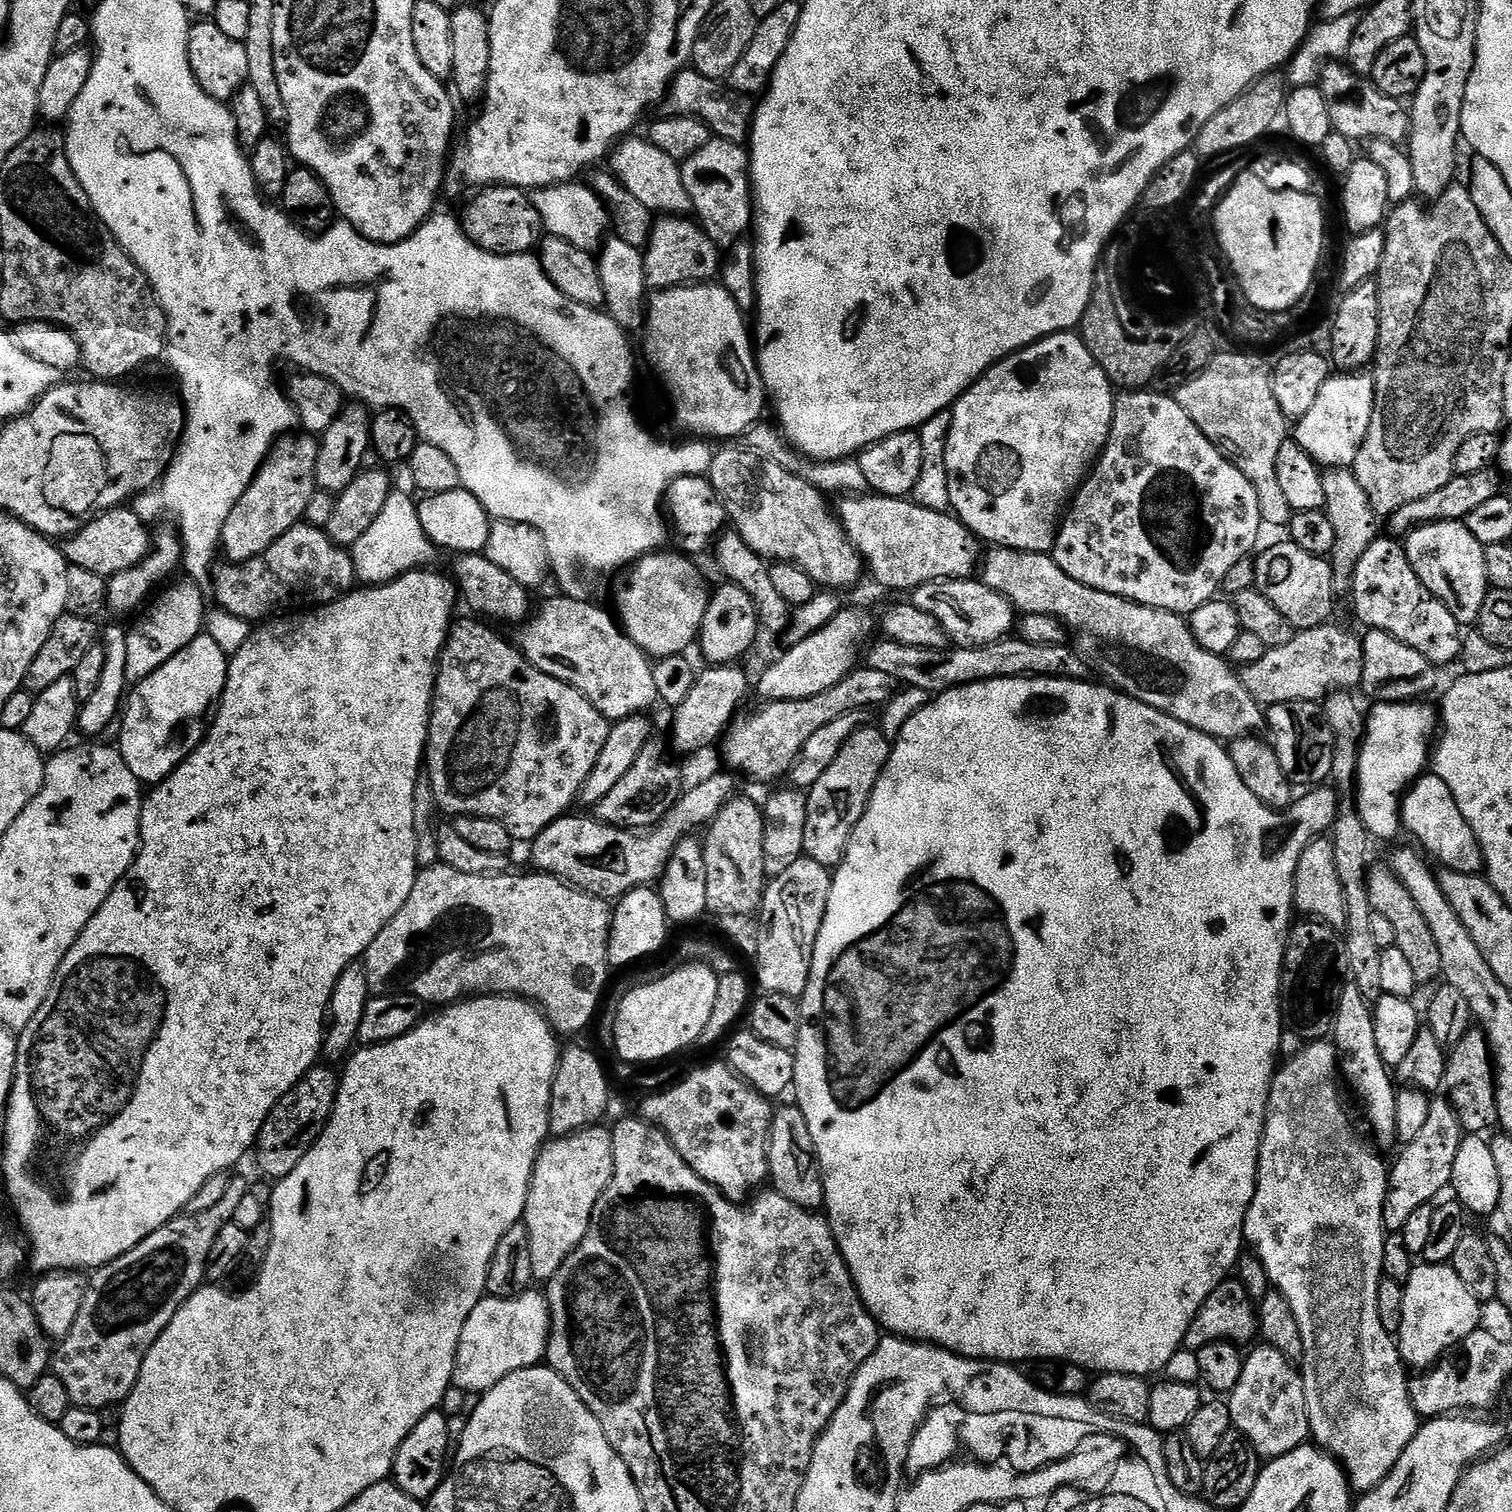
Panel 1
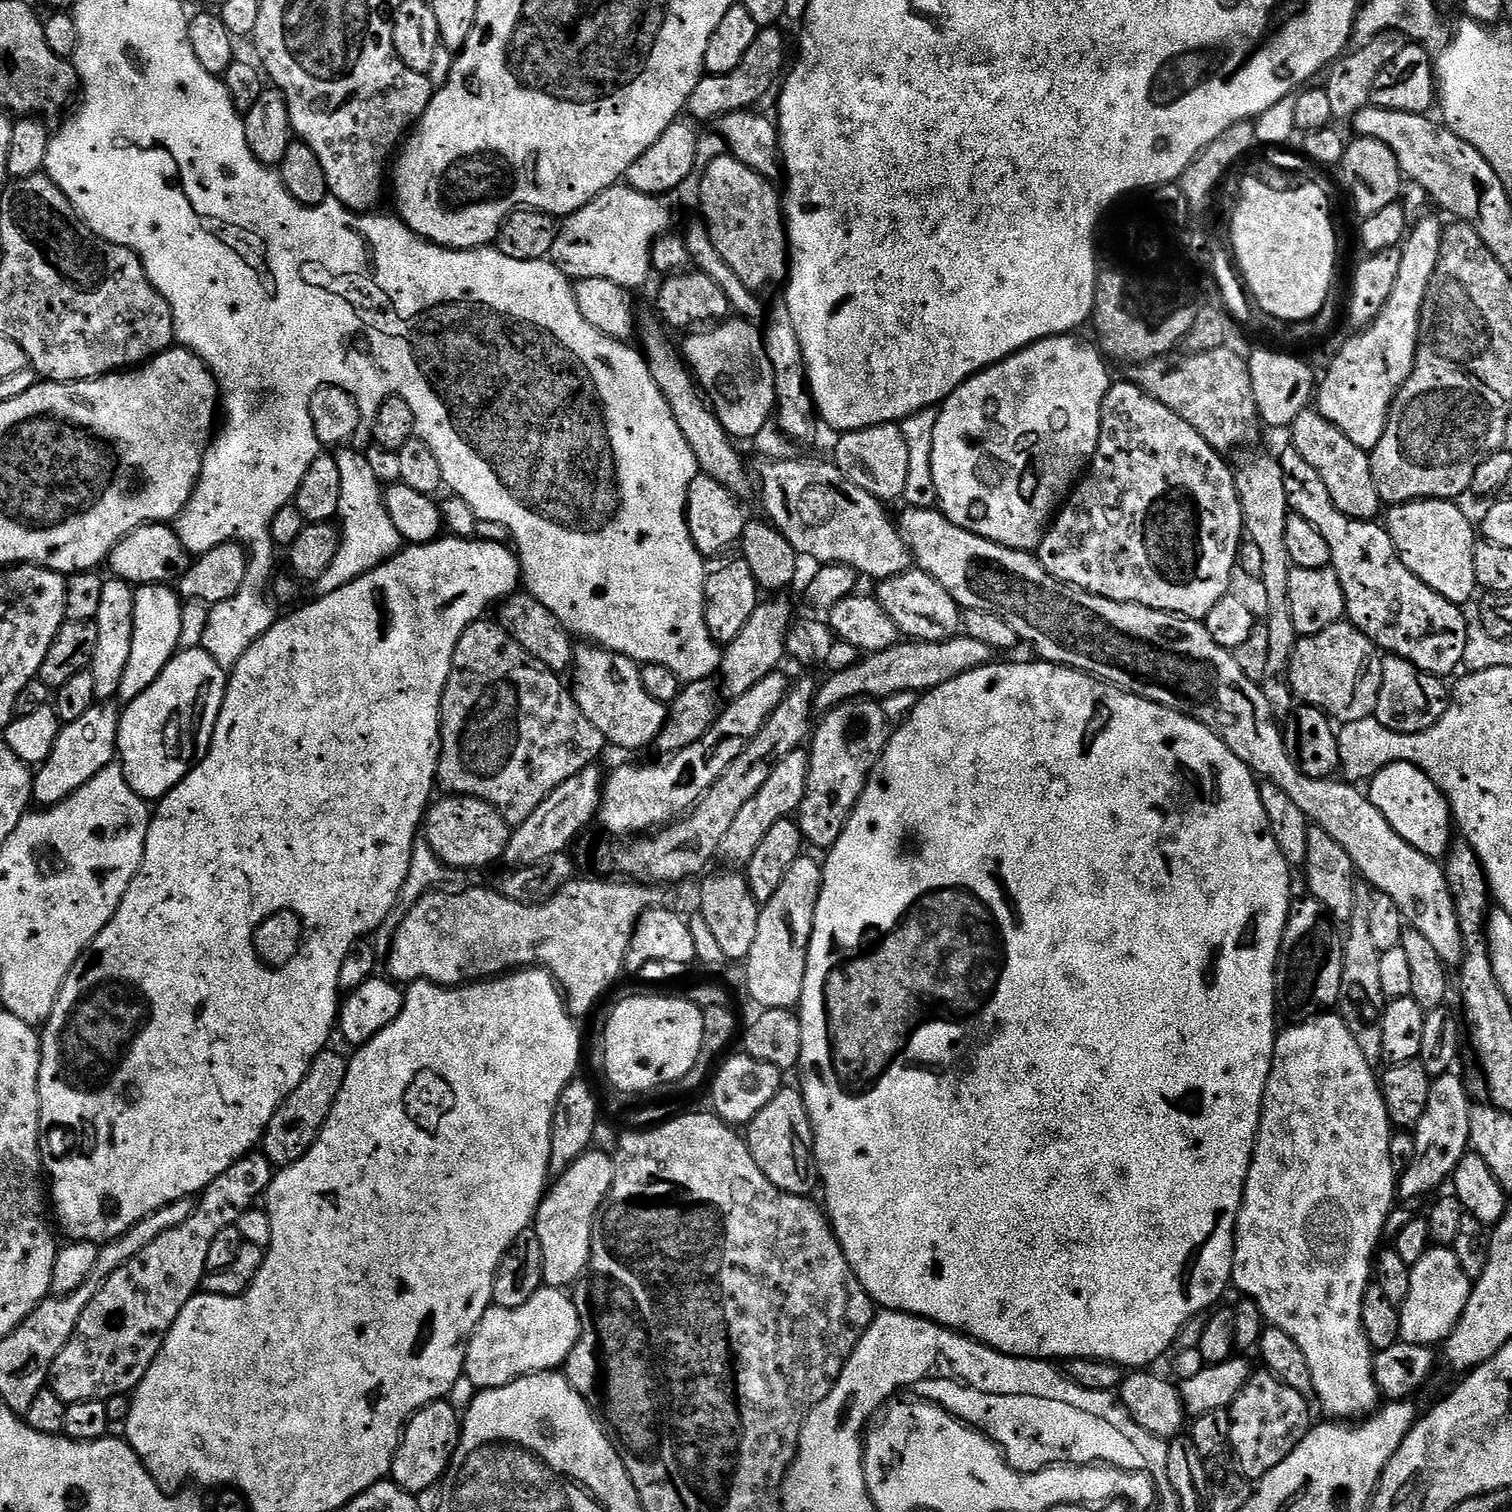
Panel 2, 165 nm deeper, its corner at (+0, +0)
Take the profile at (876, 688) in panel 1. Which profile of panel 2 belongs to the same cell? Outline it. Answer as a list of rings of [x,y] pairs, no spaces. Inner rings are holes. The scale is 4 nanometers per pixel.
[[[961,634],[940,644],[925,640],[905,639],[881,652],[869,652],[857,659],[854,666],[825,675],[819,683],[814,705],[817,713],[834,710],[842,702],[867,698],[883,701],[903,692],[923,694],[933,692],[938,686],[958,678],[975,668],[993,663],[994,651],[983,642]]]

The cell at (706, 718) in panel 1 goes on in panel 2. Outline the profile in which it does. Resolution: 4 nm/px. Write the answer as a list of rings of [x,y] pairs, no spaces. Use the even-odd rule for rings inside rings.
[[[768,598],[757,604],[742,634],[738,634],[738,638],[734,638],[734,642],[730,642],[723,649],[718,676],[722,681],[722,692],[725,697],[746,694],[750,686],[762,682],[766,674],[777,671],[781,667],[780,663],[786,660],[786,638],[792,629],[794,615],[792,616],[791,606],[780,599],[784,598]]]

